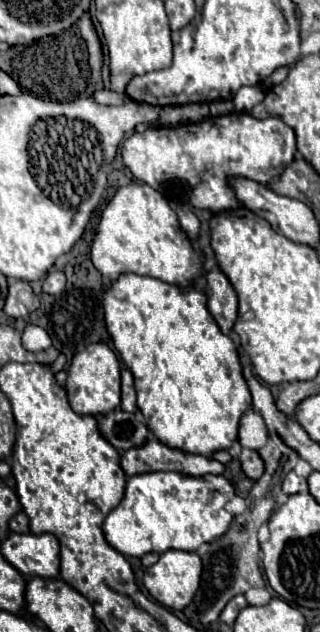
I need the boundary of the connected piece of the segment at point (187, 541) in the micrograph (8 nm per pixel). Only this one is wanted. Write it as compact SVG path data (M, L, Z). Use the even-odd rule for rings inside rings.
M175 471L133 475L127 479L125 497L107 515L103 533L111 547L133 557L143 557L151 551L163 553L167 549L195 551L201 543L207 543L227 531L231 515L223 509L223 505L233 495L233 485L223 475L193 477ZM209 491L213 491L213 495L209 495ZM211 511L217 511L217 519Z

